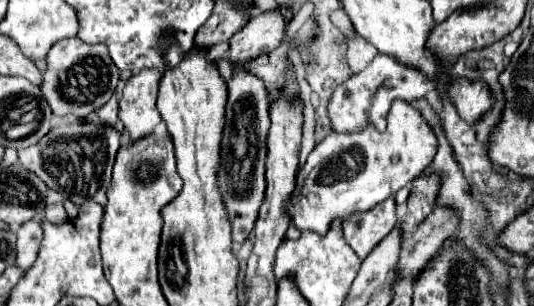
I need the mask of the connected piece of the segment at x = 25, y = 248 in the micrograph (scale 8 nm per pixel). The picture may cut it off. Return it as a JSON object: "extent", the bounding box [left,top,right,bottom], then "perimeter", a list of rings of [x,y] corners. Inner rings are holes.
{"extent":[18,218,42,270],"perimeter":[[[34,218],[18,228],[18,266],[28,270],[36,256],[38,256],[38,244],[42,242],[42,226],[40,220]]]}

